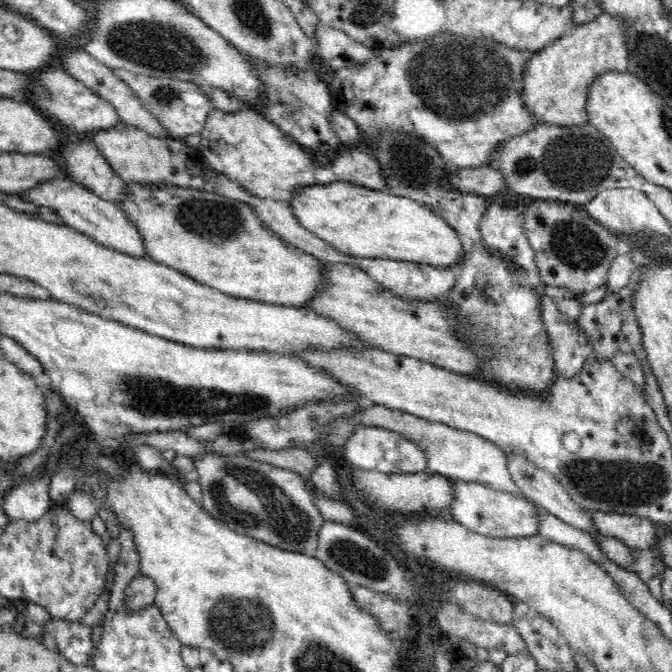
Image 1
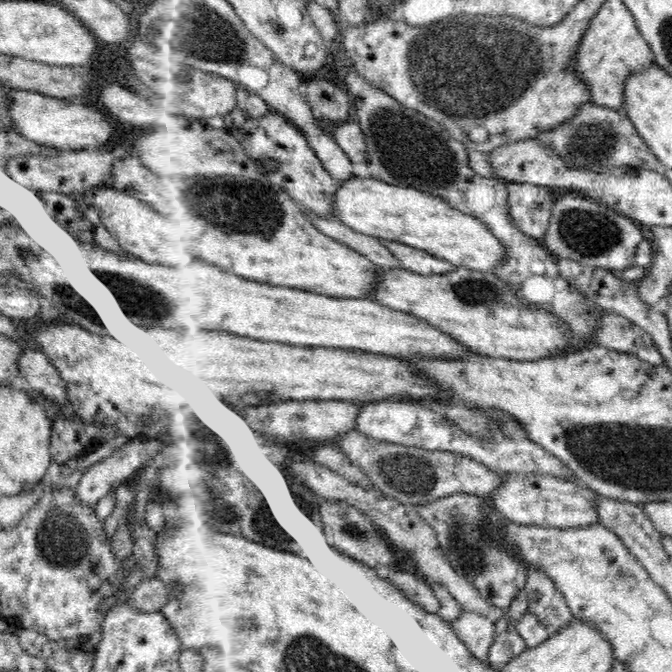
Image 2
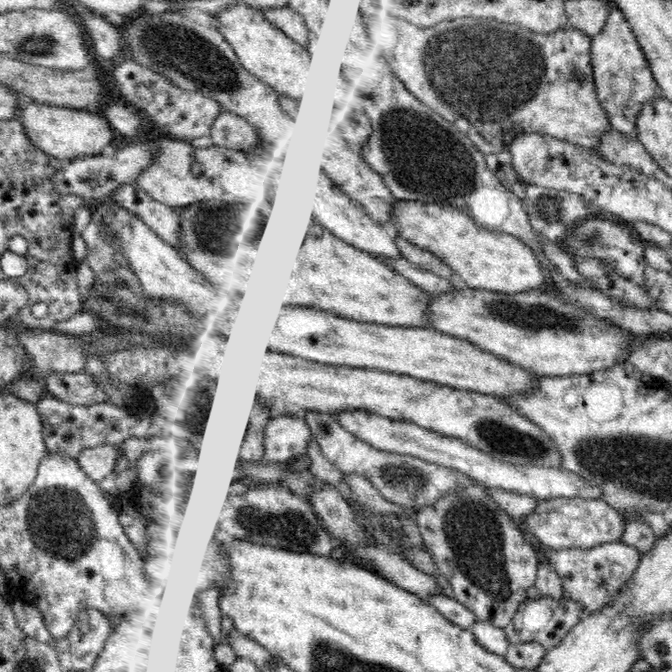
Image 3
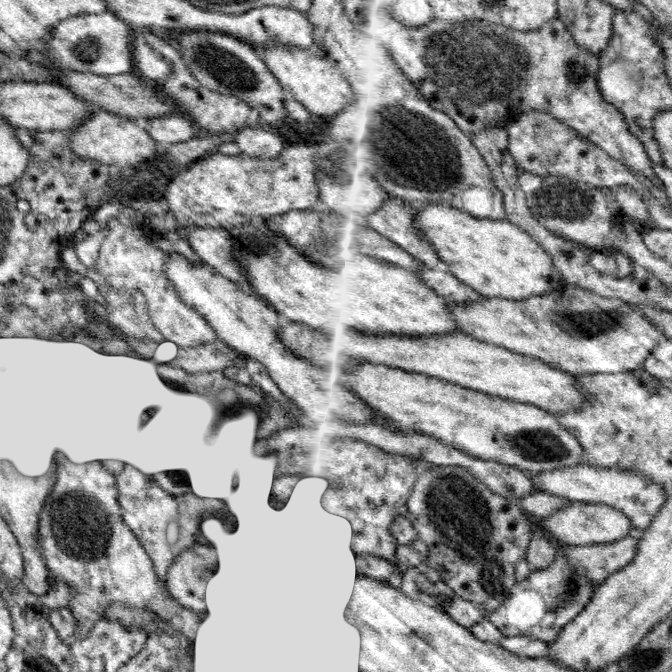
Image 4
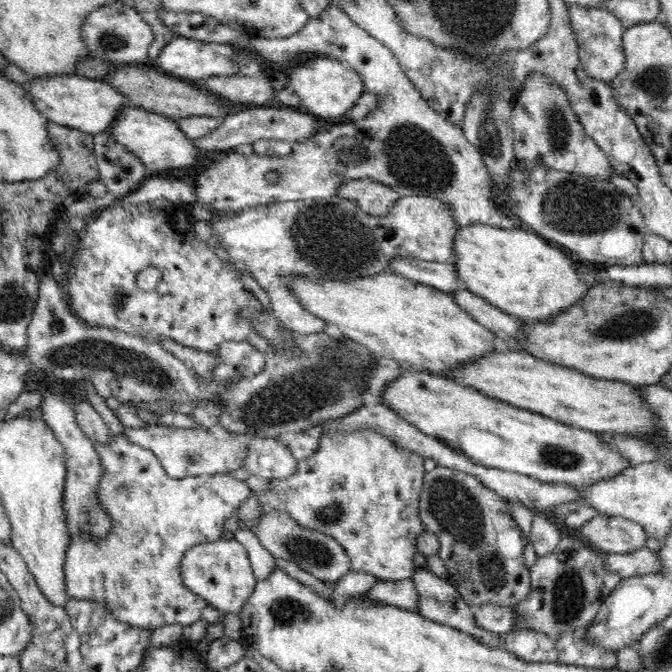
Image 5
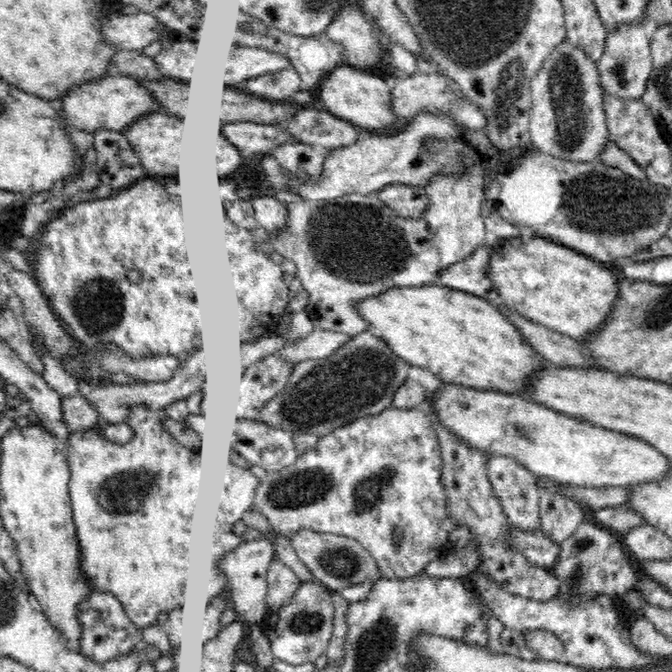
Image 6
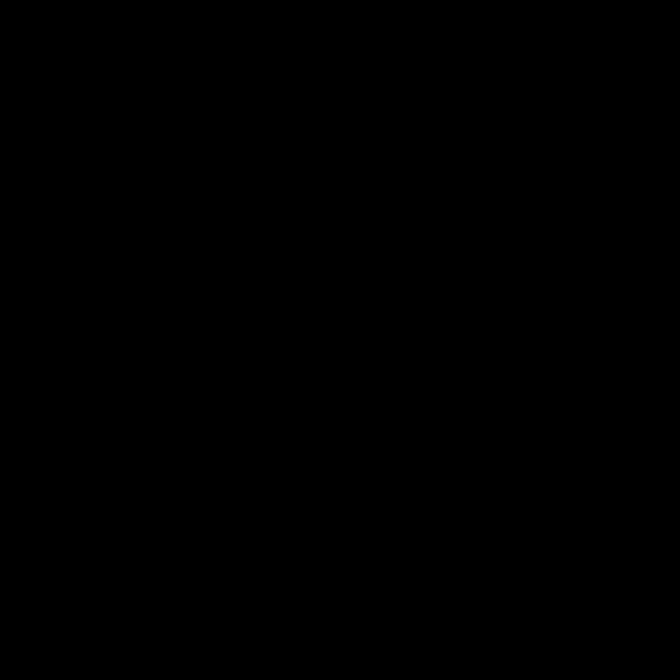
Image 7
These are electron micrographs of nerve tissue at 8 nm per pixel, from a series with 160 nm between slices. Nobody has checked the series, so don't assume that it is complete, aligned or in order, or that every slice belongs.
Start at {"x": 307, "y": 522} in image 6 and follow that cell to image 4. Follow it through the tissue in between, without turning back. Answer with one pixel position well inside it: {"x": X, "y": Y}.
{"x": 358, "y": 492}

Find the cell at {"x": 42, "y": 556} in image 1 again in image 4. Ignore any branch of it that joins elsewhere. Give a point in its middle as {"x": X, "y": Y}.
{"x": 82, "y": 533}

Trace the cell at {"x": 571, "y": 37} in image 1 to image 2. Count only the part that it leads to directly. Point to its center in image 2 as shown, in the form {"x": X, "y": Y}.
{"x": 613, "y": 49}

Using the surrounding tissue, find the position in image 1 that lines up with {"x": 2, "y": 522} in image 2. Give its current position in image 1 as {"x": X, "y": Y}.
{"x": 12, "y": 507}

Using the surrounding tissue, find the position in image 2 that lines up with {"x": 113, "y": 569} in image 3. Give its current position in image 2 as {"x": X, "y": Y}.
{"x": 118, "y": 583}

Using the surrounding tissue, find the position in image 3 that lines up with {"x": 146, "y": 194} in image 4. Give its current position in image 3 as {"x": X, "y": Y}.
{"x": 132, "y": 189}

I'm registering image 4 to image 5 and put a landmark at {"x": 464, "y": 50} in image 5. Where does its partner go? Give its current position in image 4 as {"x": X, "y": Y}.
{"x": 465, "y": 42}

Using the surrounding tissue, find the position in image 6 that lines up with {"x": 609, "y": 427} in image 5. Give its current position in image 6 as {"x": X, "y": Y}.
{"x": 619, "y": 428}

